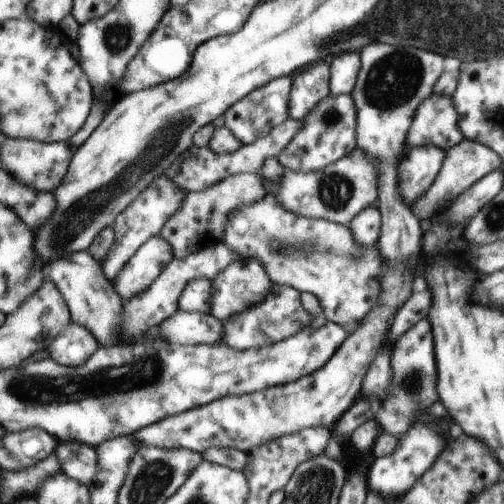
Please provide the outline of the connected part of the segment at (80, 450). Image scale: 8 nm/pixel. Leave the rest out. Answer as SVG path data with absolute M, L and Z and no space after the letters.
M58 442L55 458L60 462L62 472L81 484L91 484L98 471L98 454L94 448L80 442Z

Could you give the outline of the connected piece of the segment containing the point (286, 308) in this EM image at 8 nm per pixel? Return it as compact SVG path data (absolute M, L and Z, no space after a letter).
M272 283L264 301L220 321L223 329L221 342L238 351L263 348L302 331L311 318L312 316L308 315L302 307L301 293L298 290L287 285Z

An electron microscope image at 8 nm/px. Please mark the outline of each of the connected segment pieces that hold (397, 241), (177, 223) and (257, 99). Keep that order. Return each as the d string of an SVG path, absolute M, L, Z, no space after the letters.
M381 42L364 46L359 56L361 68L351 93L357 117L356 149L367 157L378 172L375 204L381 215L381 228L377 244L382 258L386 260L377 306L354 333L348 334L332 359L313 374L296 380L294 384L244 396L226 396L203 407L161 419L160 424L150 424L148 428L136 432L142 444L166 449L181 447L202 454L211 447L227 447L246 453L246 450L265 445L264 442L268 443L272 438L299 432L307 427L322 426L328 431L360 398L365 373L386 338L398 308L404 305L412 292L410 272L416 264L412 258L416 258L420 248L422 232L416 215L412 214L403 200L397 178L398 166L416 108L433 95L434 84L445 72L446 58L436 52Z
M241 173L227 175L218 183L201 191L188 191L180 209L164 224L161 234L174 248L175 257L181 258L214 247L223 239L230 214L241 205L250 205L266 196L262 174Z
M292 76L281 77L268 82L264 87L258 88L244 99L239 99L223 116L224 126L239 138L243 145L255 143L257 139L266 137L270 130L283 124L288 115L289 95L292 89Z

